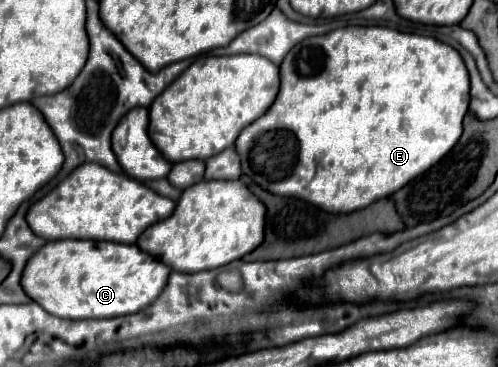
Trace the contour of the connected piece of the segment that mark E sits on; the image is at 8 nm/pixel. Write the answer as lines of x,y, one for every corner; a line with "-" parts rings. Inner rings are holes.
346,26
336,28
322,36
312,36
296,44
280,62
280,94
276,96
274,104
262,114
256,122
248,124
240,136
236,138
236,152
240,156
242,172
260,188
264,188
270,194
286,196
286,198
298,198
308,204
318,206
324,212
338,214
338,212
356,212
372,202
390,196
392,192
400,190
400,186
408,184
416,174
422,174
428,170
428,166
434,166
452,146
458,142
462,134
462,118
468,112
470,102
470,82
468,82
468,70
460,58
460,54
434,38
428,36
416,36
416,34
404,34
392,28
384,26

